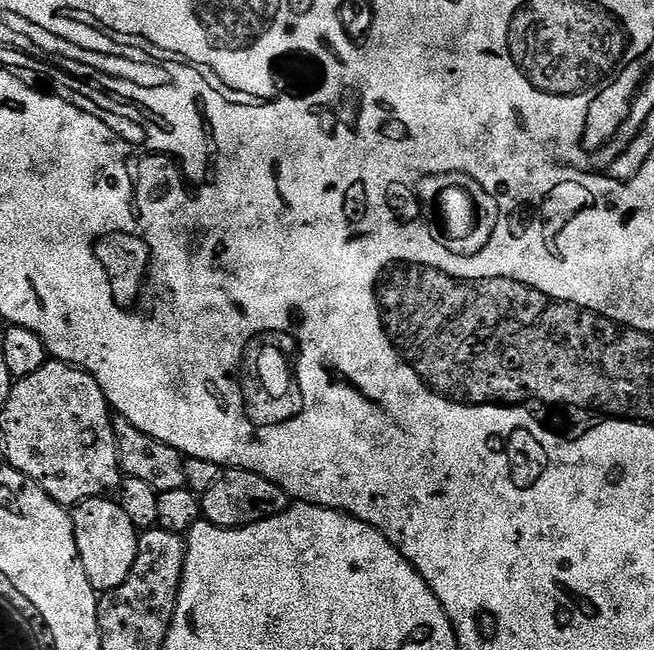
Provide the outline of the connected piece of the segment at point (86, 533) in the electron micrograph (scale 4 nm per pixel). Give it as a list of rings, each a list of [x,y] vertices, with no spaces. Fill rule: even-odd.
[[[95,496],[93,500],[83,500],[75,505],[71,513],[82,570],[86,570],[90,586],[100,594],[122,586],[122,582],[126,582],[126,574],[130,574],[130,566],[134,566],[140,541],[134,522],[126,518],[126,510],[122,510],[115,499]]]

